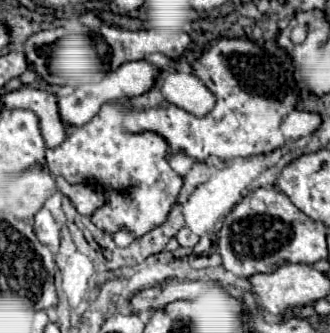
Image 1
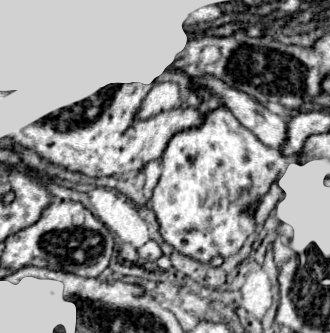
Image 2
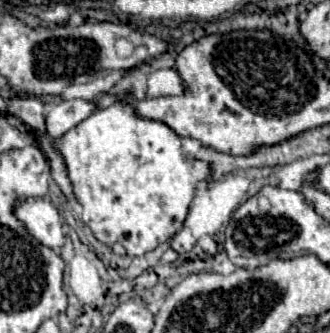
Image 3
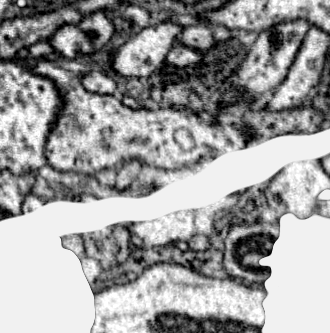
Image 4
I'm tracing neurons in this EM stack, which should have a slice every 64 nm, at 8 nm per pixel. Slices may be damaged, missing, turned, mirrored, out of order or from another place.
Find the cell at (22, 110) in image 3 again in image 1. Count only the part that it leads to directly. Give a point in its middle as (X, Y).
(43, 102)

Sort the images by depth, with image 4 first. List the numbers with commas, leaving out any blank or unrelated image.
4, 1, 2, 3

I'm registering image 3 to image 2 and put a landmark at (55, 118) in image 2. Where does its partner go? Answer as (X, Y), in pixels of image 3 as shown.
(283, 102)

